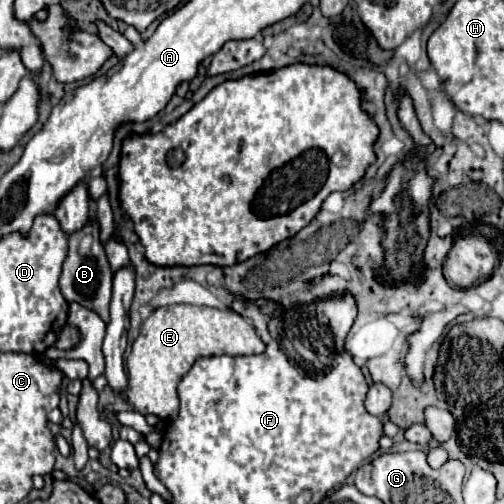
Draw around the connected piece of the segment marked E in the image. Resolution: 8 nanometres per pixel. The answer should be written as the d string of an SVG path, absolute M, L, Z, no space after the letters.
M172 304L152 310L142 322L142 332L132 344L132 352L126 358L128 368L128 402L142 416L154 414L164 422L172 422L178 416L178 392L176 386L182 376L192 368L196 358L202 356L248 356L262 354L264 342L242 316L234 312L222 312L210 306Z

